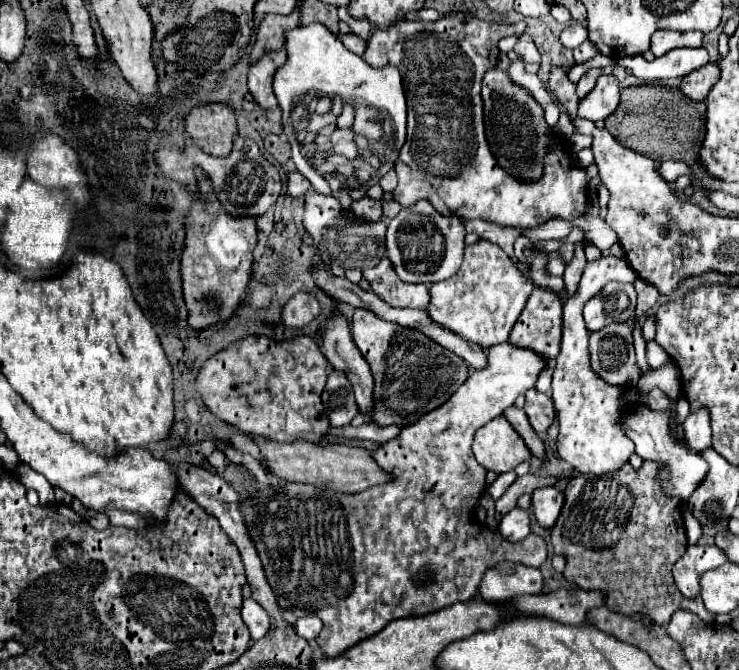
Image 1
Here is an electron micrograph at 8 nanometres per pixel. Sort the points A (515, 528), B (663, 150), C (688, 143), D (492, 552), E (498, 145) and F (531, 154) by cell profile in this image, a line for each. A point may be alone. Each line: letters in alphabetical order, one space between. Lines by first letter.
A
B C
D
E F

